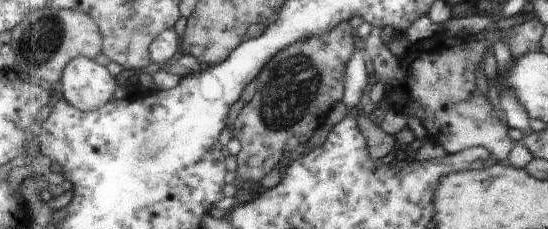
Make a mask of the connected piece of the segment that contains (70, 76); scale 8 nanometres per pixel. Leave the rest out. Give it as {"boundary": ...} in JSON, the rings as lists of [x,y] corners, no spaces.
{"boundary":[[[77,56],[65,67],[60,92],[76,108],[95,111],[114,99],[114,92],[118,92],[118,76],[112,76],[94,59]]]}

